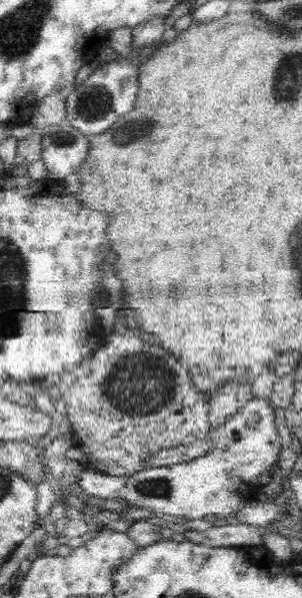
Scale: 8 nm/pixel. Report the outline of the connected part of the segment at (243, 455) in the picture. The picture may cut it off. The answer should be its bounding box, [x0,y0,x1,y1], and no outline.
[77,397,281,522]

